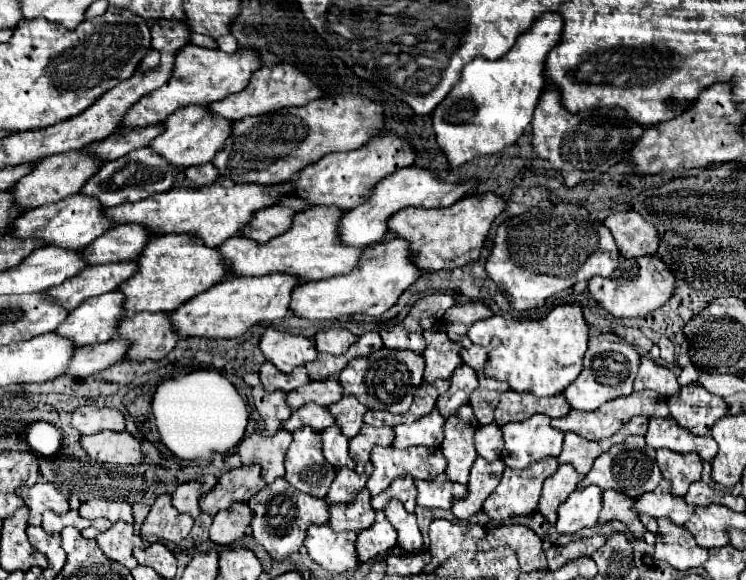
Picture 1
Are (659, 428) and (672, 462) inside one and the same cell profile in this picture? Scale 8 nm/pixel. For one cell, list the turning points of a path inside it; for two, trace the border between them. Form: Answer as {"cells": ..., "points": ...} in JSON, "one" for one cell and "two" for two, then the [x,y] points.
{"cells":"two","points":[[656,450],[670,449],[670,451],[675,451],[676,453],[681,454],[697,453],[703,462]]}

